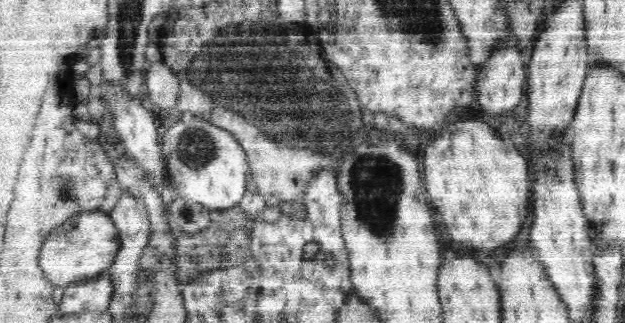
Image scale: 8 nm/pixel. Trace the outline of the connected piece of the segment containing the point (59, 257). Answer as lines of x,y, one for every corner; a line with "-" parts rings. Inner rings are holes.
102,209
88,210
75,214
59,224
44,241
41,250
41,267
52,284
64,289
73,282
84,281
112,266
118,252
124,247
121,231
113,217

